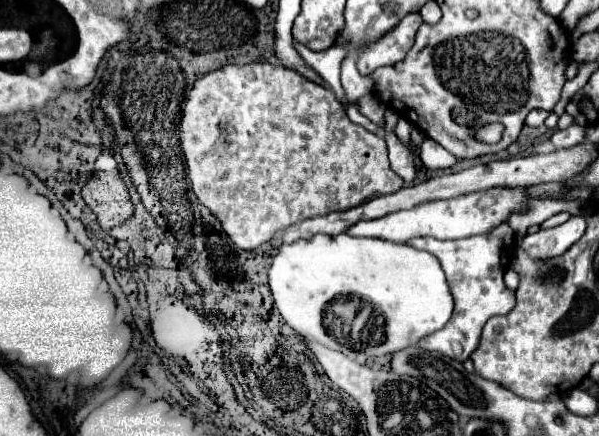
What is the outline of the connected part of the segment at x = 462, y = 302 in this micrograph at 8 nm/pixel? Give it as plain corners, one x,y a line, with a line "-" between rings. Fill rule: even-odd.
503,222
495,230
491,230
489,234
483,234
483,236
471,236
471,238
463,238
463,240
413,238
407,244
415,246
419,250
427,250
439,258
439,262
445,270
453,300
455,300
455,308
453,308
453,314
451,314
451,320
447,322
447,326
421,338
419,346
423,350
441,352
459,362
465,362
477,350
481,330
483,330
485,322
489,320
489,316
505,314
515,304
515,294
511,290
507,290
507,286
503,284
503,272
505,272
509,260
501,260
501,258
509,258
513,254
515,232
509,228
507,222

